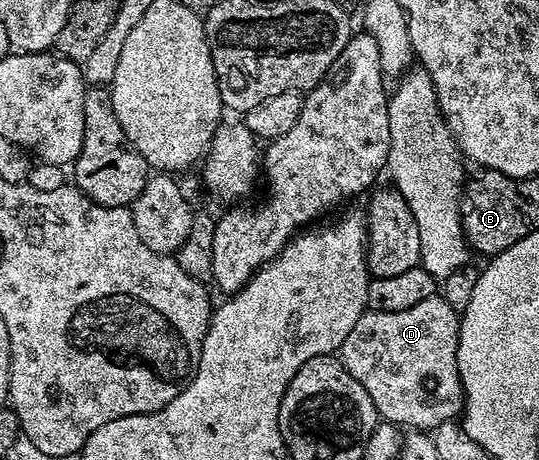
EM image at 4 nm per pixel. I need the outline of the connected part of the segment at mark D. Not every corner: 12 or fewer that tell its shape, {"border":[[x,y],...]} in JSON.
{"border":[[437,294],[365,311],[338,355],[377,413],[464,410],[461,317]]}

